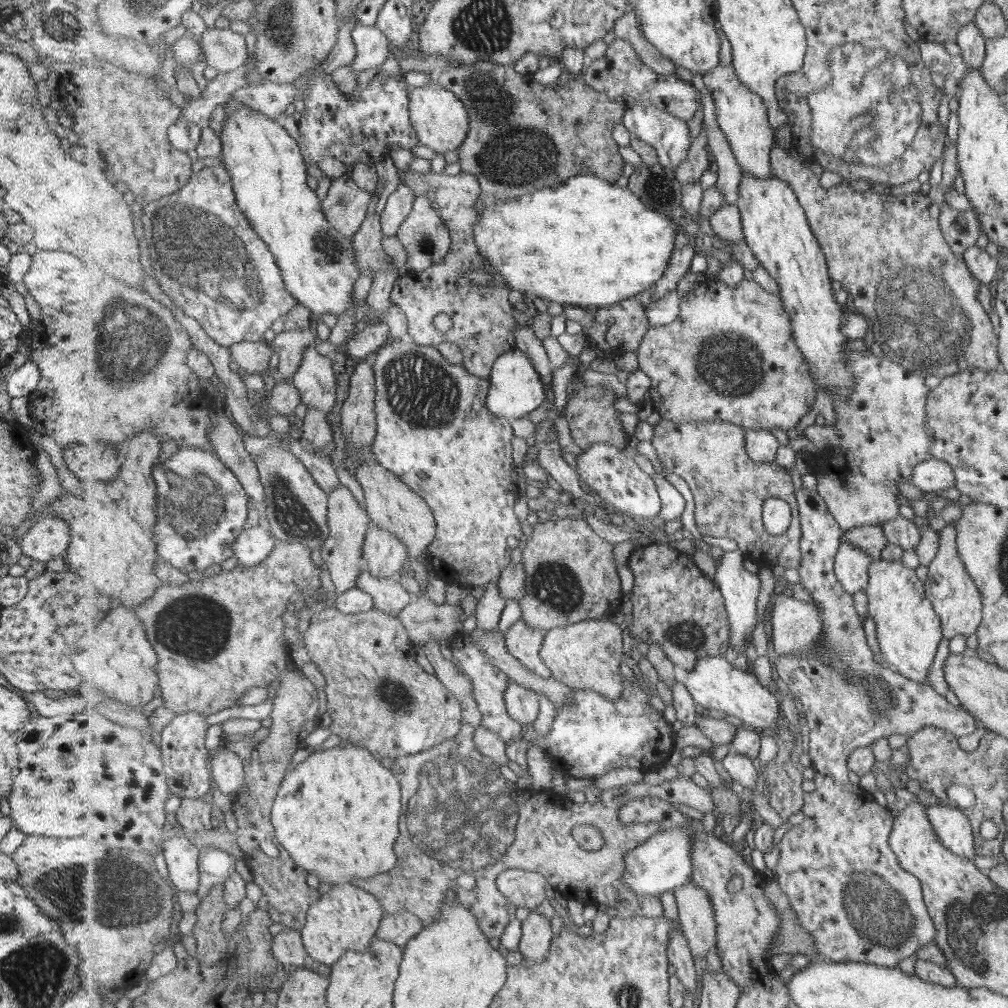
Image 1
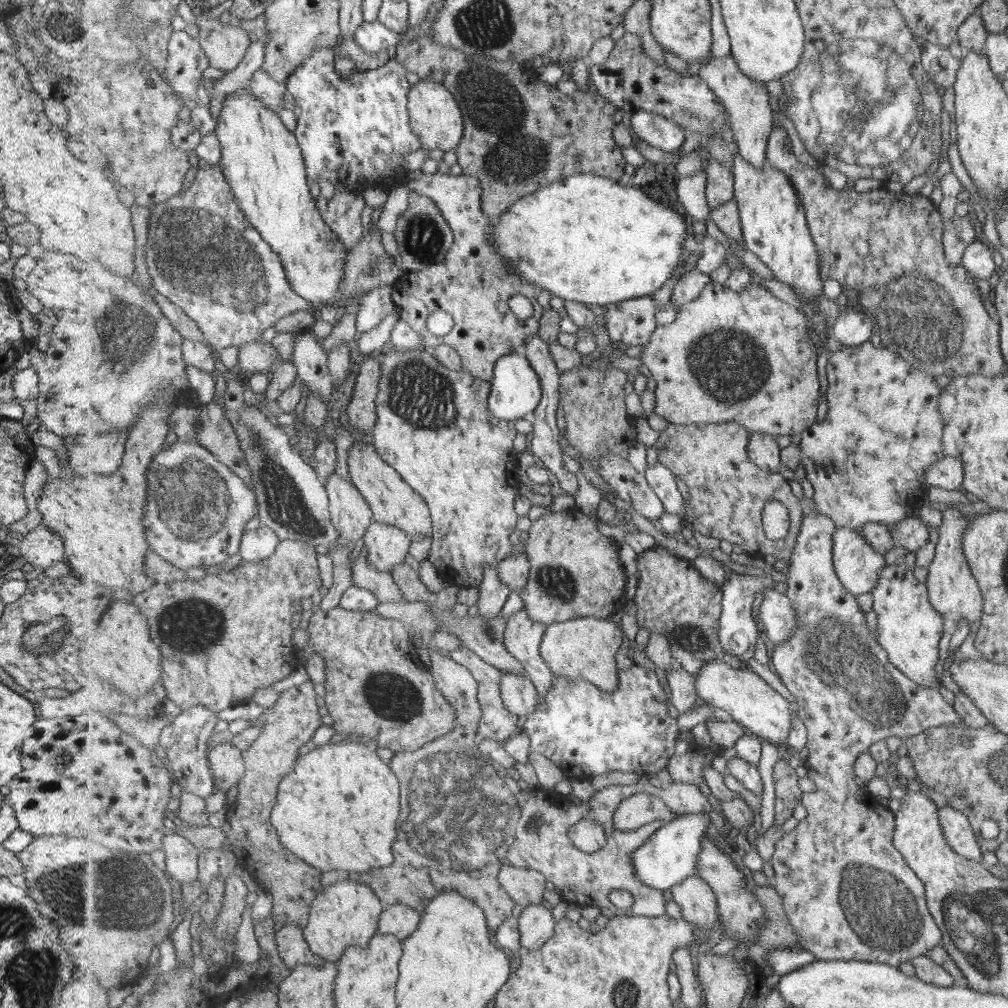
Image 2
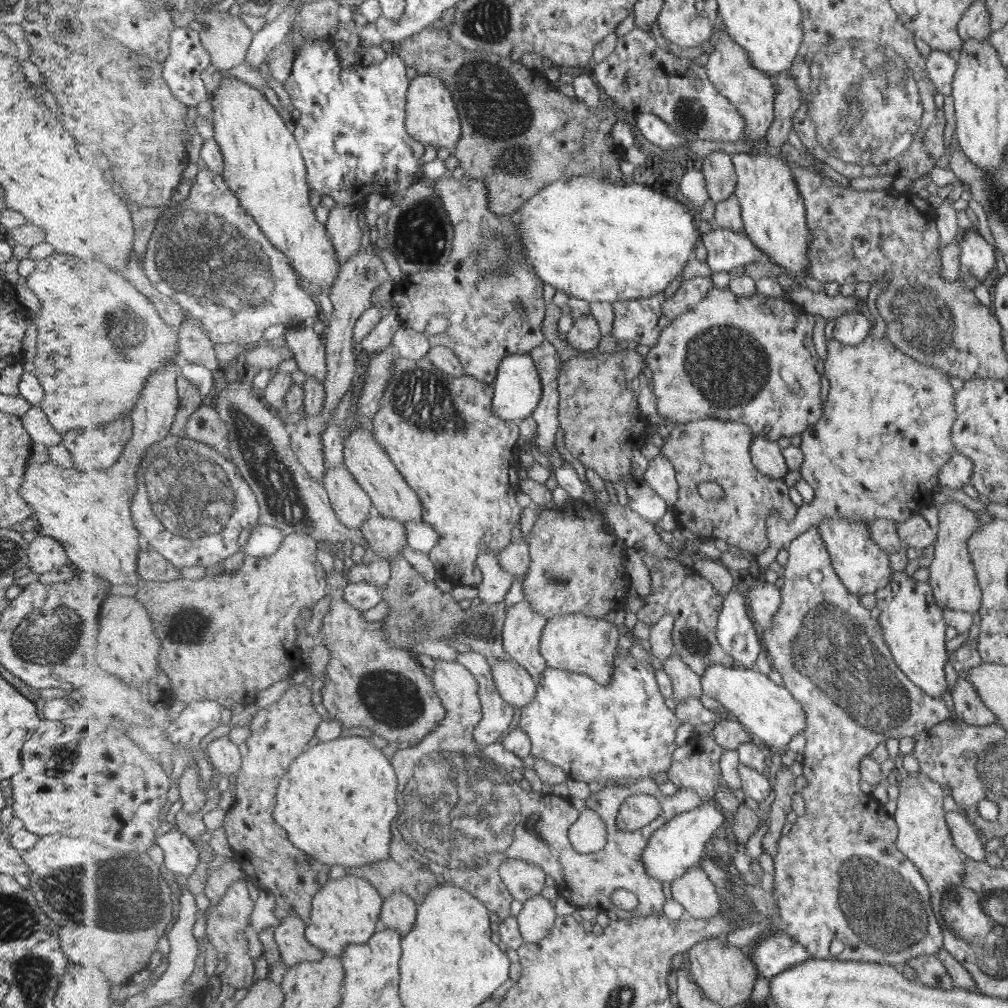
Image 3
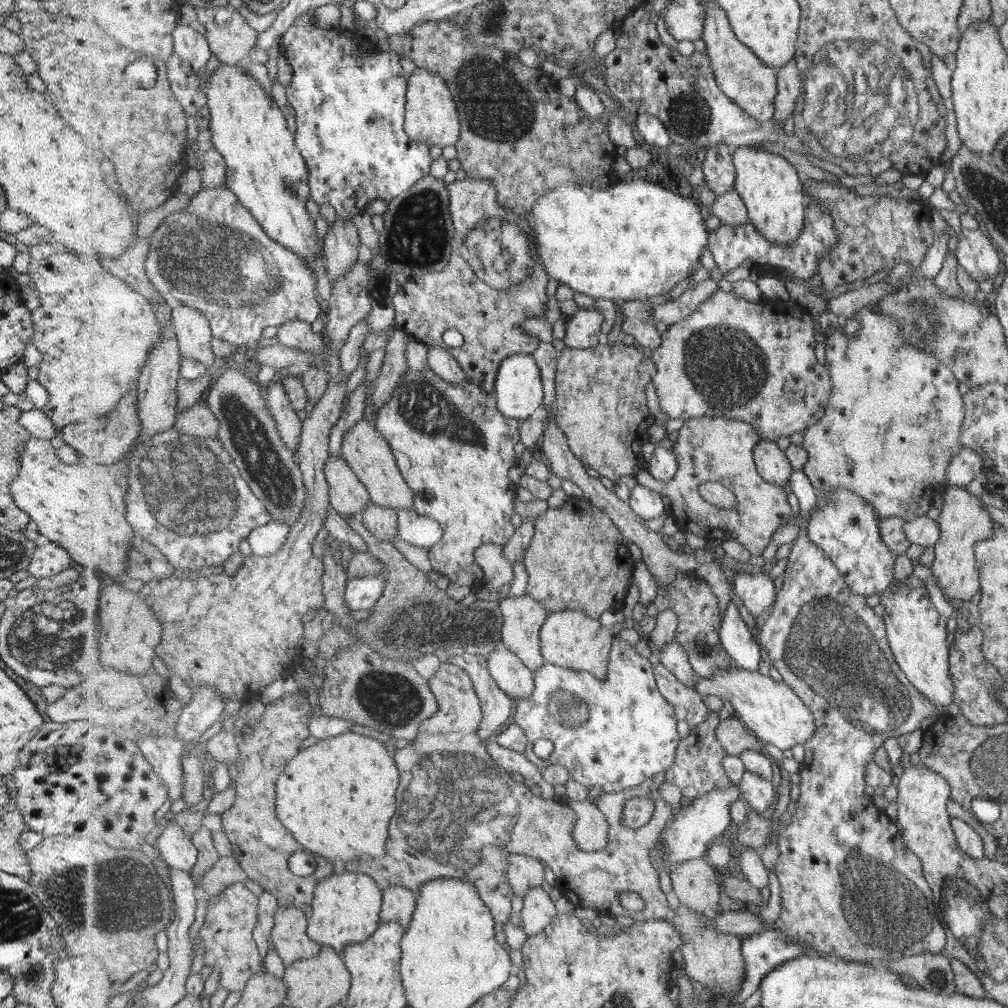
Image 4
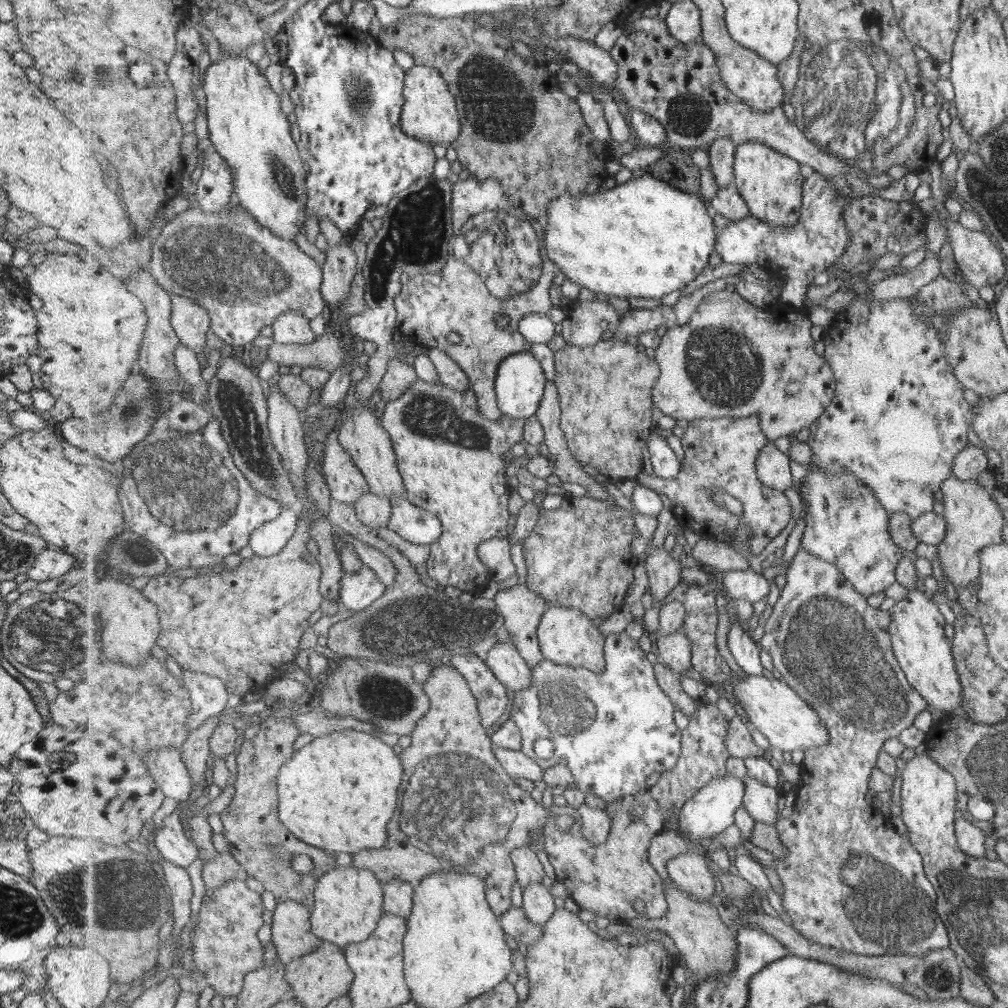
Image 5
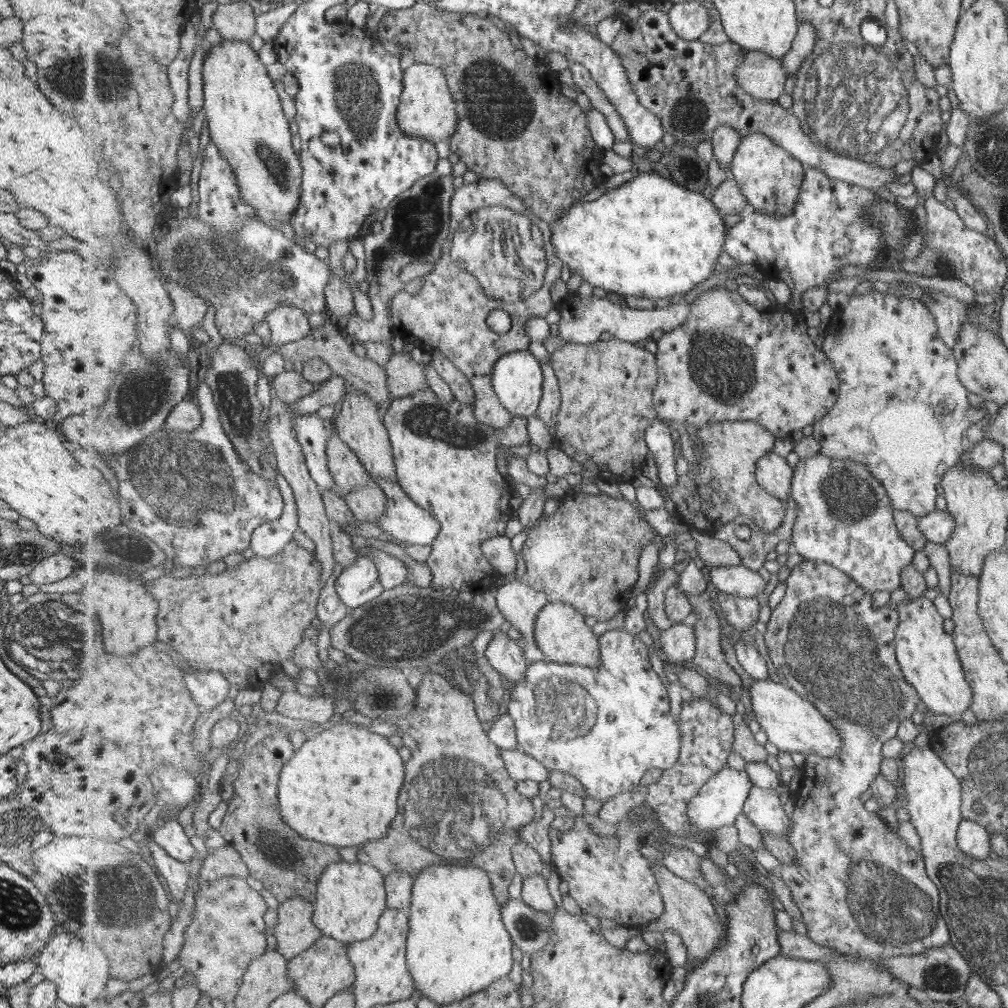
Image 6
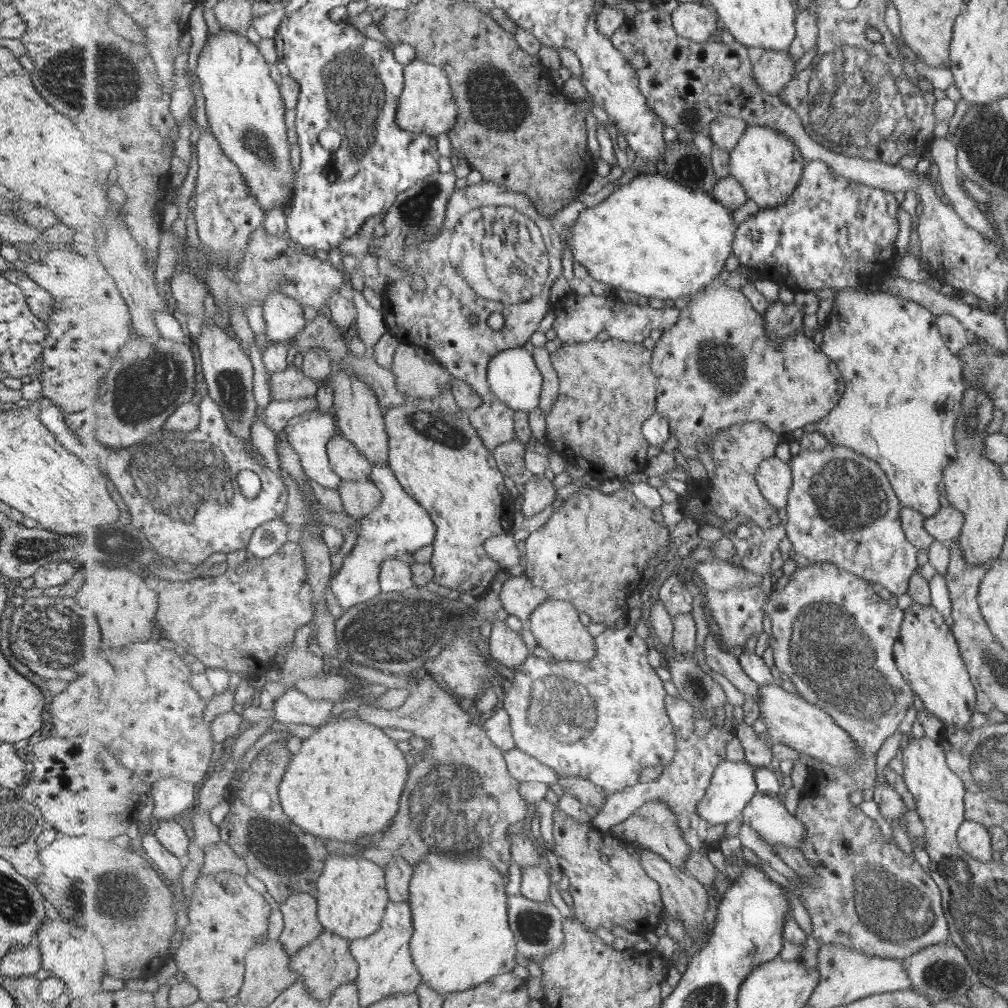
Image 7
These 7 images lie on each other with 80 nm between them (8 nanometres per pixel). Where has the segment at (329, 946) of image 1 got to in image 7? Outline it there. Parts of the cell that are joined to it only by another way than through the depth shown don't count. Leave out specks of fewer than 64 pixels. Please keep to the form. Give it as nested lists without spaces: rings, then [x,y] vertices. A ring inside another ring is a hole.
[[[332,854],[325,860],[317,888],[318,913],[325,930],[352,942],[367,938],[381,928],[391,900],[386,885],[386,870],[380,864],[359,854]]]

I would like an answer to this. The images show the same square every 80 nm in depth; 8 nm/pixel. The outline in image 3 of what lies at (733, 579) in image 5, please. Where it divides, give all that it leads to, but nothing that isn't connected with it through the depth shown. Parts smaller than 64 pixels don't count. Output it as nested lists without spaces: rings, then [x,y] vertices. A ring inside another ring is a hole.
[[[757,574],[757,579],[749,584],[746,590],[746,597],[749,598],[751,617],[758,627],[761,630],[772,629],[776,614],[783,603],[782,589],[777,588],[774,583],[763,580]]]

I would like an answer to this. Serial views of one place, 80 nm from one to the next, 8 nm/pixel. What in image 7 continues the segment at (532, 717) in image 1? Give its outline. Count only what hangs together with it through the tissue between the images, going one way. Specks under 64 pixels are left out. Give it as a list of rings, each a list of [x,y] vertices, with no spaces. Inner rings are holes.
[[[496,620],[491,626],[489,652],[495,663],[509,668],[519,668],[530,656],[530,649],[518,631],[511,630],[504,620]]]

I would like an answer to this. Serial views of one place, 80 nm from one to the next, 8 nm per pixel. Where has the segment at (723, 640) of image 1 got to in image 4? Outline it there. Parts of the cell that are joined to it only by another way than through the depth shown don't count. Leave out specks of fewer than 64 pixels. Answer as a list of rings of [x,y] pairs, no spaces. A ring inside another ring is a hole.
[[[688,571],[679,574],[671,584],[659,586],[657,597],[648,606],[646,615],[657,618],[667,609],[673,609],[679,615],[676,640],[686,648],[697,674],[711,678],[716,670],[736,667],[733,656],[725,650],[720,639],[722,621],[719,619],[721,616],[718,596],[705,579]]]

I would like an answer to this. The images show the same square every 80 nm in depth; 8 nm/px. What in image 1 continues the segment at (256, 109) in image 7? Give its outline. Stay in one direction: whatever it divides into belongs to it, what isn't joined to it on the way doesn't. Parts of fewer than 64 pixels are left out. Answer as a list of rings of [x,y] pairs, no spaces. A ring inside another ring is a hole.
[[[242,106],[233,111],[224,121],[222,133],[221,162],[228,168],[241,211],[248,218],[253,229],[268,245],[284,273],[284,284],[300,304],[312,312],[314,320],[327,314],[343,315],[355,301],[357,282],[362,276],[357,265],[357,250],[354,240],[345,237],[329,223],[322,201],[315,191],[307,186],[307,165],[299,140],[283,127],[281,119],[269,118],[262,112]]]

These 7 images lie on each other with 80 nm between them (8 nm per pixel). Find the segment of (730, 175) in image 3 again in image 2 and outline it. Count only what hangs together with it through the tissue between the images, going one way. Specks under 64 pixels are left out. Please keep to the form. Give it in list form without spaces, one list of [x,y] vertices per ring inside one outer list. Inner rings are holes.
[[[712,157],[708,161],[708,165],[704,172],[707,174],[708,181],[707,181],[707,200],[709,206],[711,208],[710,212],[713,212],[713,209],[716,209],[720,204],[725,204],[730,200],[735,198],[735,181],[736,177],[732,173],[729,165],[726,165],[723,161]]]

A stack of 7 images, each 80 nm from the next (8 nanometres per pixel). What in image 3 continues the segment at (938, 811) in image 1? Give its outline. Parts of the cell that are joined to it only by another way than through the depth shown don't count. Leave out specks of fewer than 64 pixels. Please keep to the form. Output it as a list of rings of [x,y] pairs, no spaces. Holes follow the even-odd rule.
[[[953,811],[944,813],[944,817],[952,836],[953,845],[970,859],[983,861],[985,853],[984,846],[980,842],[981,838],[978,837],[974,828],[965,821],[965,817]]]

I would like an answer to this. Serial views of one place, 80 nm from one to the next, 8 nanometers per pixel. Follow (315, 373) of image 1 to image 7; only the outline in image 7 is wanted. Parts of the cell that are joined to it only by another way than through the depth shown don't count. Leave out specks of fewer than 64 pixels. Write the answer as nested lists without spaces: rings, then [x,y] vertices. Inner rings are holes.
[[[273,292],[261,306],[266,324],[266,335],[271,342],[292,342],[293,338],[305,328],[303,305],[285,294]]]

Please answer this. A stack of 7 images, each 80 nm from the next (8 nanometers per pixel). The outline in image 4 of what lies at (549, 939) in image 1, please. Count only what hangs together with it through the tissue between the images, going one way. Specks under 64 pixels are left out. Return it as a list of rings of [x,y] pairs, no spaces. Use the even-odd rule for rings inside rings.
[[[532,888],[523,898],[521,928],[529,938],[541,934],[557,916],[555,902],[543,888]]]

